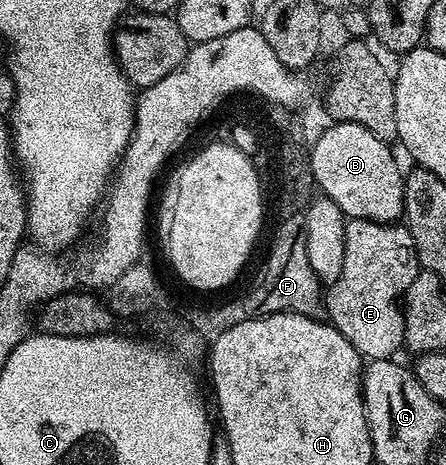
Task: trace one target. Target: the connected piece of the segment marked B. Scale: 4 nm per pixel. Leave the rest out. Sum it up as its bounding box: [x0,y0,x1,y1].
[310,121,404,223]

